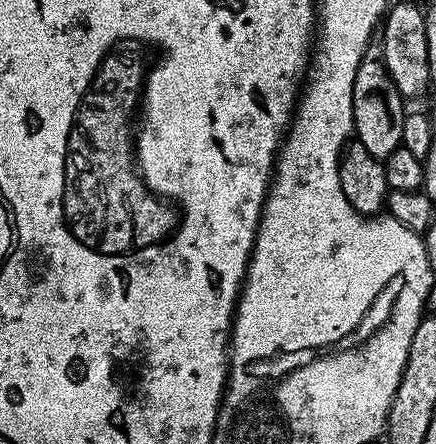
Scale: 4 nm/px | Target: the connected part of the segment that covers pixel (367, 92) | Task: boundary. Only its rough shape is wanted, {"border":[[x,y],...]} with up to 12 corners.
{"border":[[381,44],[360,59],[353,136],[384,159],[408,112]]}

